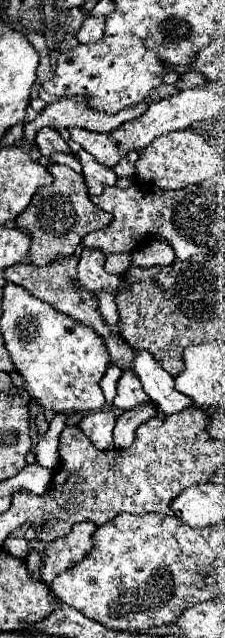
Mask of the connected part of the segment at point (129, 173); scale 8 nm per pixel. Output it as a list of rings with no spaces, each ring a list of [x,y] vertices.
[[[129,151],[129,153],[125,155],[125,159],[121,159],[121,161],[113,167],[113,171],[115,171],[119,177],[133,177],[133,175],[135,175],[135,161],[137,161],[137,157],[139,157],[137,151]]]

